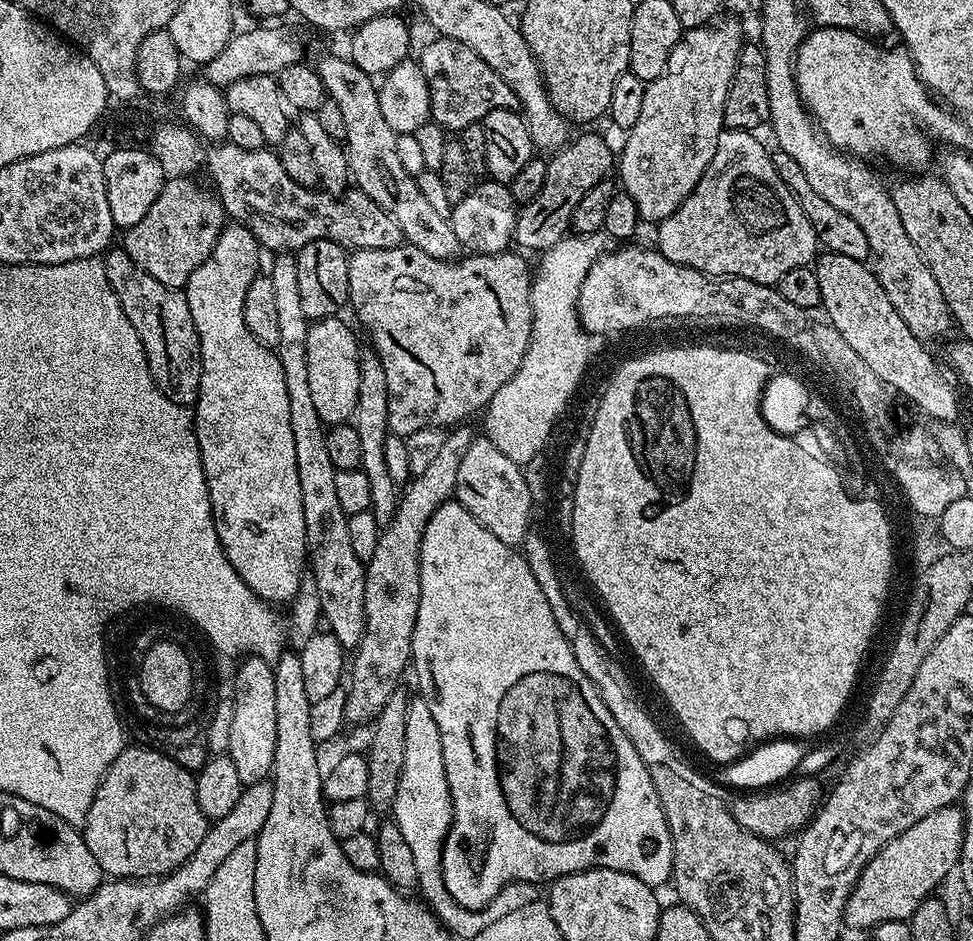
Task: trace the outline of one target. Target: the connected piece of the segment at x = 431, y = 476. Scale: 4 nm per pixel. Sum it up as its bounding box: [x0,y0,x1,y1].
[346,426,474,725]

